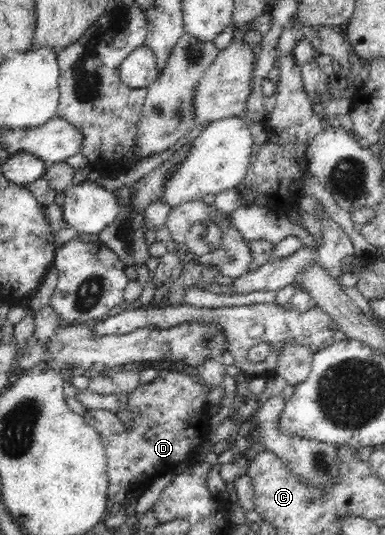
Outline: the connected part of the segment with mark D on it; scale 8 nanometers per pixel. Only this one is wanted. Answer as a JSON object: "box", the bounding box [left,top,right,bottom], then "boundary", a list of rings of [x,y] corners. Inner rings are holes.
{"box":[83,370,210,506],"boundary":[[[159,370],[156,378],[147,383],[141,384],[131,392],[122,395],[124,408],[132,413],[134,424],[130,429],[125,429],[123,423],[115,413],[102,410],[87,410],[83,415],[85,422],[89,423],[100,436],[105,447],[107,459],[106,473],[109,477],[108,500],[109,506],[121,505],[129,492],[134,490],[135,484],[144,480],[153,481],[158,476],[173,472],[174,468],[183,463],[188,456],[197,455],[202,444],[208,440],[208,420],[210,415],[207,412],[207,393],[209,388],[202,385],[196,378],[180,371]]]}

